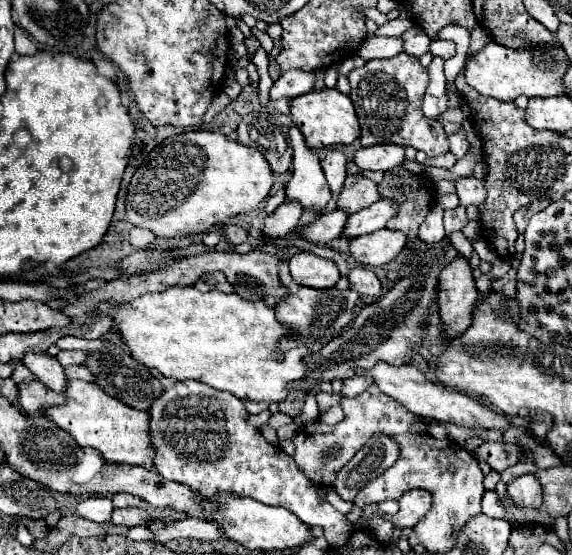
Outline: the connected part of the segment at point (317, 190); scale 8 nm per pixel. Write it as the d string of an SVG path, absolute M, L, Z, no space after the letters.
M277 112L275 118L289 128L289 138L293 146L293 174L285 188L287 198L301 202L303 208L323 210L331 200L331 190L325 180L317 152L305 146L299 128L291 124L291 118L287 114Z

